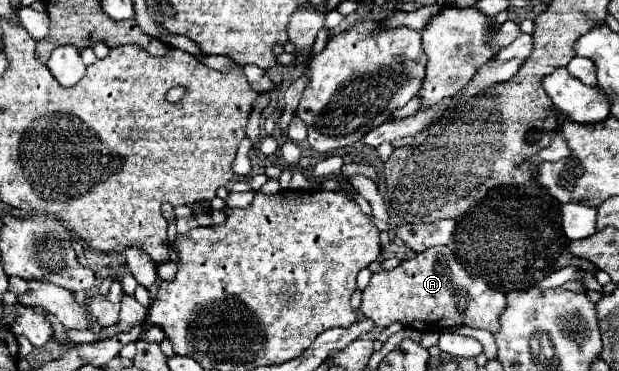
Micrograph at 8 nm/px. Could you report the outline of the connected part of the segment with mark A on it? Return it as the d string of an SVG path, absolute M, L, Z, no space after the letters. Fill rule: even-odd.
M435 246L403 260L403 264L393 270L373 272L363 290L361 312L363 316L373 318L379 328L401 324L405 328L427 332L427 328L449 330L471 326L495 334L495 330L499 330L499 312L503 312L506 300L506 294L491 288L487 280L465 274L463 266L447 246Z

